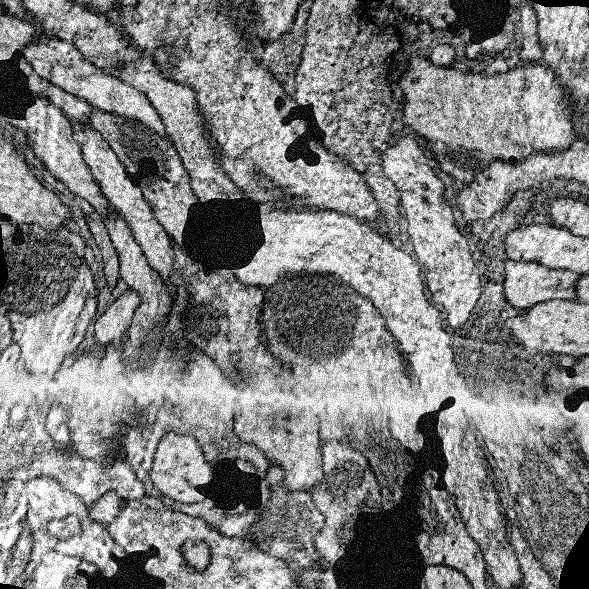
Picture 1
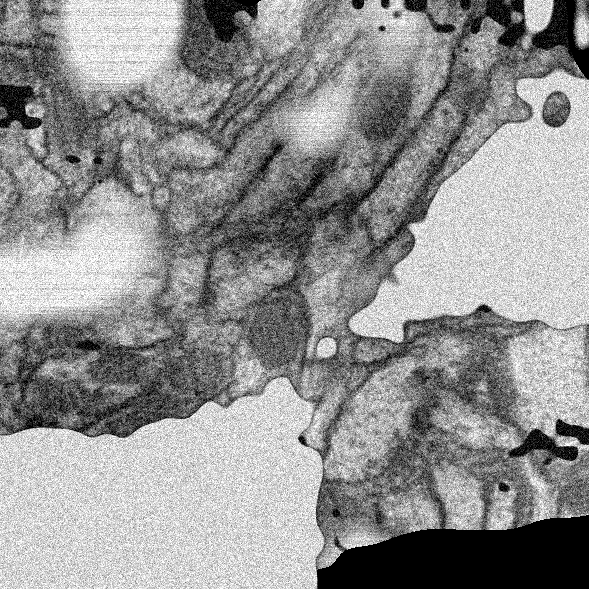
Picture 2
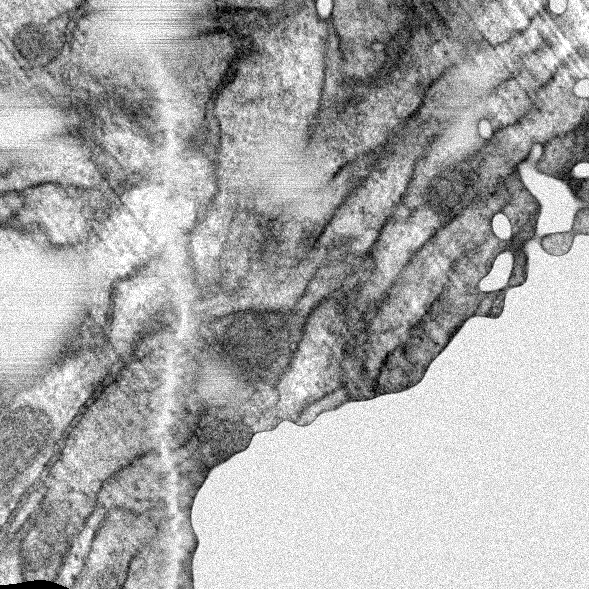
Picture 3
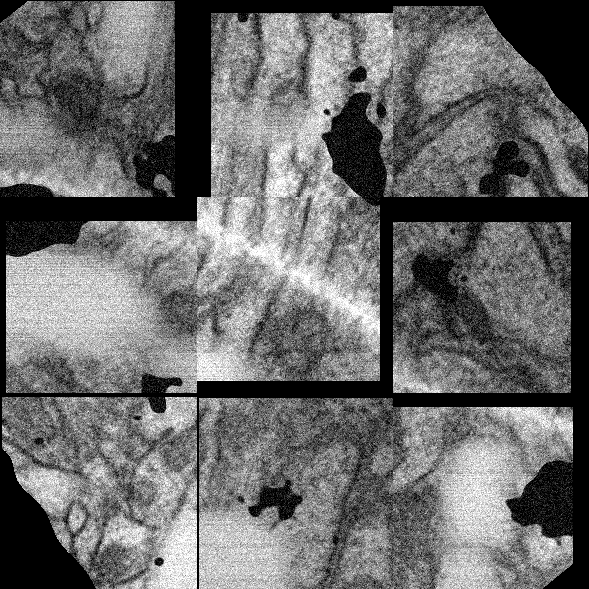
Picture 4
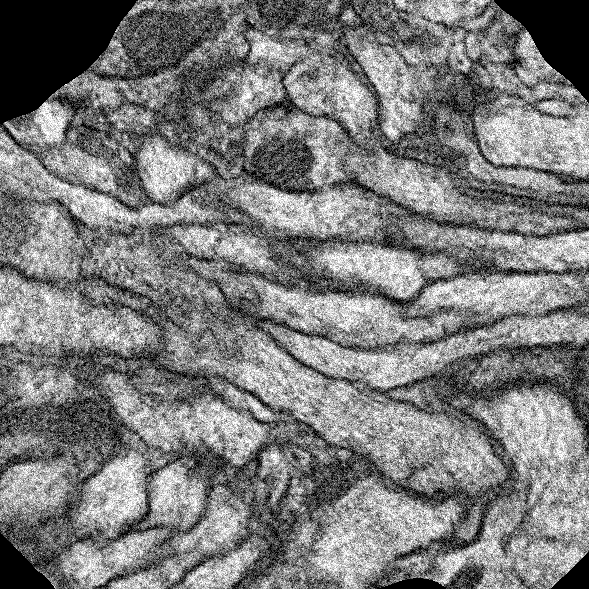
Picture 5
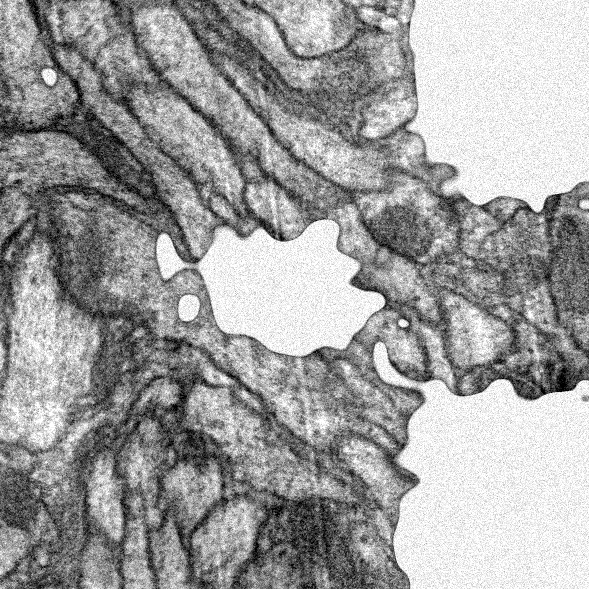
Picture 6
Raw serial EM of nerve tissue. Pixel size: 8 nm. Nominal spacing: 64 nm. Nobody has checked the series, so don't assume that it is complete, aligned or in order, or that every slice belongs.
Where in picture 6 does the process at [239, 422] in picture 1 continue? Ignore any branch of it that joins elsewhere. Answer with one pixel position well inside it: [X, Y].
[476, 338]

